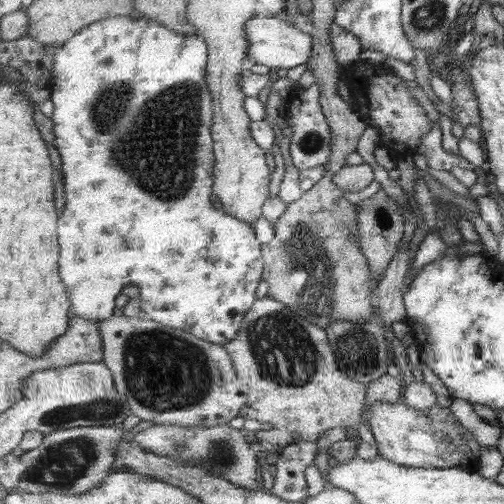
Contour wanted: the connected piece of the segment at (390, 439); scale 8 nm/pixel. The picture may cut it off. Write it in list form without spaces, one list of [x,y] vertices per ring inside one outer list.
[[[375,401],[368,412],[368,422],[378,443],[380,455],[409,468],[462,468],[472,473],[481,470],[483,447],[475,433],[463,426],[451,407],[435,405],[427,410],[401,401]]]

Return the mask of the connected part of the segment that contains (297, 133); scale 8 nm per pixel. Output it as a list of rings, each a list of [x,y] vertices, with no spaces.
[[[316,81],[311,86],[303,87],[303,90],[297,90],[297,98],[291,96],[291,102],[288,102],[288,122],[292,128],[289,152],[292,163],[300,171],[327,164],[332,153],[332,134],[326,113],[323,110],[322,90],[320,88],[322,86]]]

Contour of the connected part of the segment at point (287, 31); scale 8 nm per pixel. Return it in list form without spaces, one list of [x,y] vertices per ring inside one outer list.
[[[255,16],[246,23],[247,40],[250,44],[248,62],[263,64],[270,69],[279,69],[281,72],[294,69],[300,70],[303,63],[307,63],[312,55],[314,40],[311,34],[302,32],[287,19],[280,17],[267,18]]]

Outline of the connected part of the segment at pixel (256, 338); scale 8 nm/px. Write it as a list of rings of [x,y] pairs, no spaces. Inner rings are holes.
[[[269,296],[255,301],[255,308],[247,313],[237,338],[225,345],[238,369],[239,378],[250,388],[248,401],[242,408],[243,419],[272,424],[268,430],[258,430],[255,435],[263,450],[279,454],[281,448],[301,441],[318,442],[331,428],[353,428],[364,422],[364,408],[368,402],[368,385],[347,376],[337,364],[328,333],[318,325],[305,320],[286,304]]]

